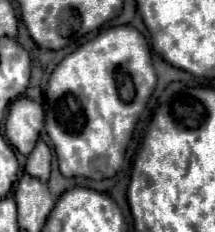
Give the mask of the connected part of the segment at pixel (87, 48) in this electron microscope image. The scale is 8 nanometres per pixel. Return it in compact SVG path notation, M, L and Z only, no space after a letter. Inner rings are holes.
M130 24L102 30L96 38L82 44L78 50L68 54L50 74L46 88L46 132L52 140L60 172L66 178L84 176L92 180L112 178L124 160L128 140L134 124L144 110L152 90L156 86L156 72L152 56L144 36Z

